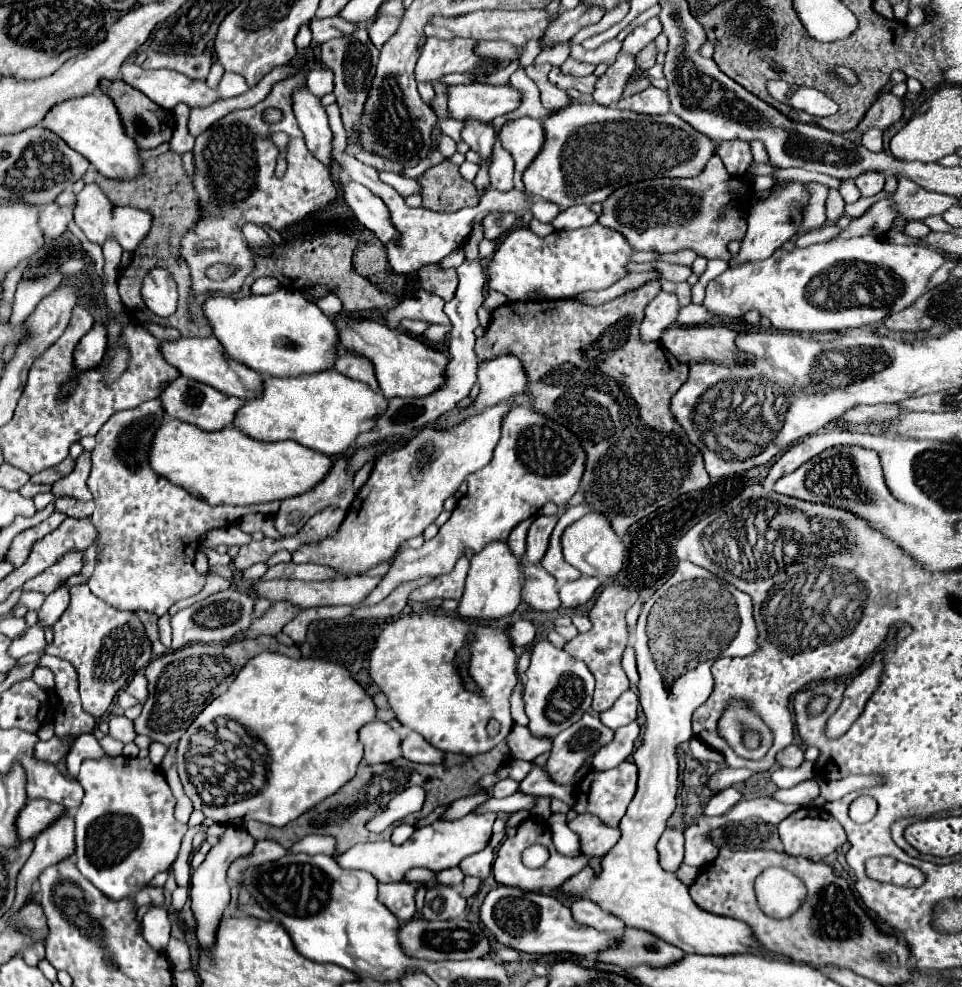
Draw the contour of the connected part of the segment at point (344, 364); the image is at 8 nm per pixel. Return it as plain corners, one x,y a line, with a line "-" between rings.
352,353
340,355
338,361
336,361
336,371
342,373
342,375
346,375
346,377
350,377
350,379
368,383
374,391
380,391
376,375
374,375
372,361
366,359
366,357
362,357
362,355
352,355

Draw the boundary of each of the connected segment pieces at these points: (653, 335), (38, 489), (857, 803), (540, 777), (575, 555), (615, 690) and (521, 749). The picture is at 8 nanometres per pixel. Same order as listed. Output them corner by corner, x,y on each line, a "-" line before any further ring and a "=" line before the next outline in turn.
670,293
656,295
646,307
646,315
640,325
640,341
642,343
660,341
660,335
668,329
668,325
674,323
678,309
680,305
676,295
670,295
=
29,481
19,489
19,493
26,498
32,499
34,495
36,495
36,493
48,492
51,491
51,489
52,485
47,484
37,485
=
863,795
851,803
851,816
856,823
866,823
876,815
876,801
868,795
=
532,767
532,771
524,777
524,781
518,787
520,793
526,795
552,795
556,799
562,799
568,805
574,805
572,787
560,787
558,783
552,783
548,775
544,775
544,767
=
592,511
592,513
584,515
582,519
574,521
570,527
564,529
564,533
562,533
562,553
564,553
564,559
570,565
574,565
576,569
580,569
584,575
614,577
622,569
626,547
622,545
620,537
614,533
608,517
=
610,583
604,587
604,591
596,597
588,619
592,621
592,629
588,633
576,635
572,641
564,645
564,651
570,653
574,659
580,659
588,665
592,675
596,677
596,691
594,691
594,701
592,709
596,713
602,713
614,705
614,701
628,689
628,677
620,665
622,653
628,645
628,625
626,625
626,611
632,607
632,603
638,599
638,593
634,589
628,589
620,583
=
516,725
512,729
512,733
508,735
508,743
512,747
512,757
514,759
526,759
532,763
534,757
548,753
552,749
552,739
546,737
532,737
532,733
528,733
526,727

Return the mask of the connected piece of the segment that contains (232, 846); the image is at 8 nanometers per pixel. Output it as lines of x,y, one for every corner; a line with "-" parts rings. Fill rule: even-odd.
226,827
226,833
220,837
220,843
214,845
210,849
210,853
206,855
204,863
192,873
190,879
190,903
192,903
192,913
196,919
196,939
198,939
198,947
202,951
208,951
212,947
212,943
216,941
216,929
224,917
224,911
230,903
230,885
226,881
226,871
228,865
238,859
240,855
246,855
254,849
254,839
252,835
248,835
248,831
240,829
240,827

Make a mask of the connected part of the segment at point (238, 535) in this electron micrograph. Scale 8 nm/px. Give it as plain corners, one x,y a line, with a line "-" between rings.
230,525
230,527
220,527
206,531
201,539
202,544
208,548
214,549
215,546
224,544
227,546
242,546
250,543
250,535
244,533
240,527

